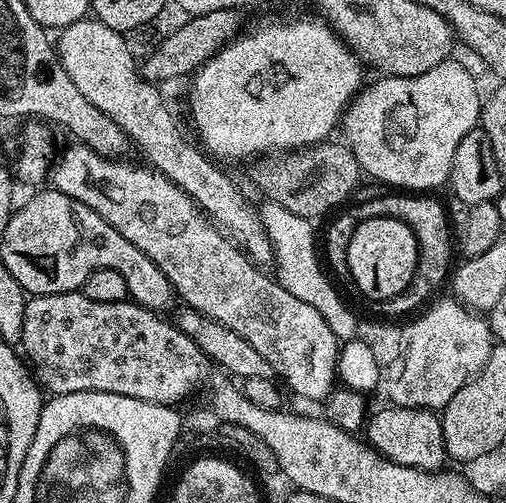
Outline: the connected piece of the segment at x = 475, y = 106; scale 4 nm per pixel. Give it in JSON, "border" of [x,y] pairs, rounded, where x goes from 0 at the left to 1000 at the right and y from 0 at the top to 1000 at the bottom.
{"border":[[[901,113],[877,117],[868,129],[860,129],[860,137],[844,137],[844,145],[828,145],[820,153],[781,153],[779,149],[761,149],[745,153],[737,167],[719,171],[708,183],[698,203],[682,217],[678,231],[678,260],[682,252],[680,274],[686,278],[688,290],[694,294],[698,308],[709,320],[715,342],[723,350],[729,348],[737,356],[747,356],[753,364],[763,364],[769,376],[798,376],[808,384],[848,384],[854,372],[879,372],[887,362],[887,346],[891,344],[891,328],[899,320],[899,296],[907,296],[907,280],[915,280],[915,272],[923,272],[923,264],[931,264],[945,250],[951,235],[951,217],[955,211],[955,189],[943,183],[943,165],[935,159],[935,149],[909,125]]]}

